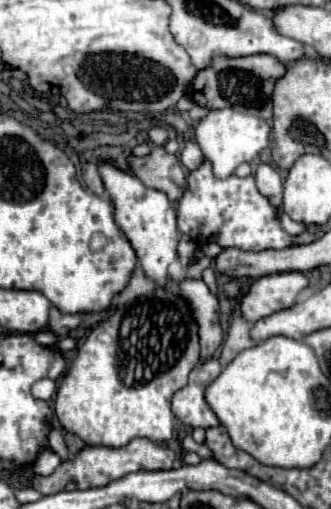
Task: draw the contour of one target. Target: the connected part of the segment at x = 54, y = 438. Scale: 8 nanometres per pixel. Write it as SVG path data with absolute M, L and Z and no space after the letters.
M56 427L50 429L50 433L48 433L48 443L50 443L52 451L60 455L60 459L70 459L70 453L68 453L68 449L66 449L66 445L64 445L64 439L62 439L60 429L56 429Z

